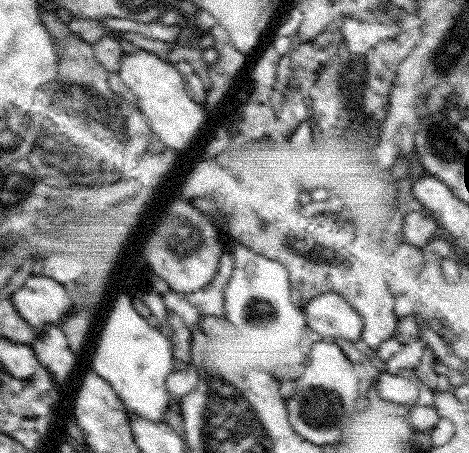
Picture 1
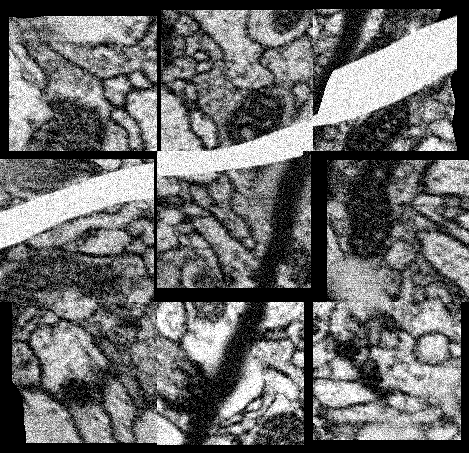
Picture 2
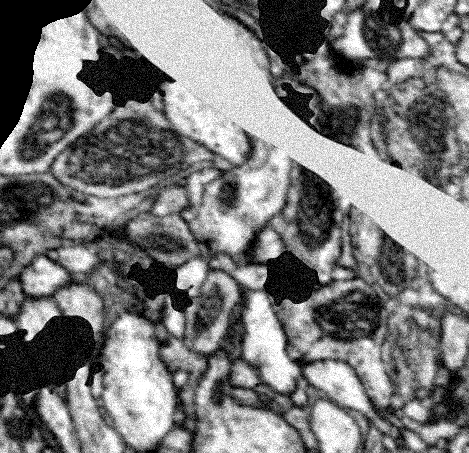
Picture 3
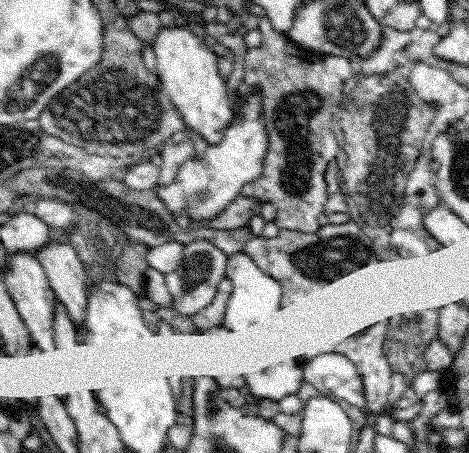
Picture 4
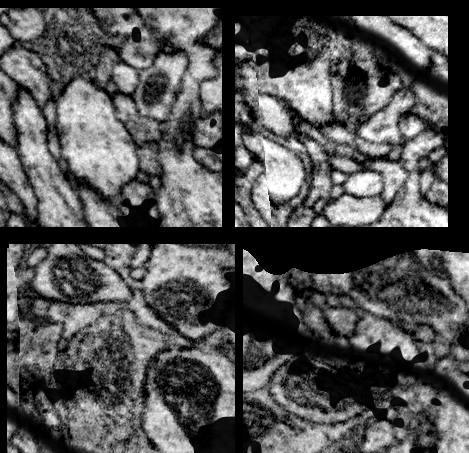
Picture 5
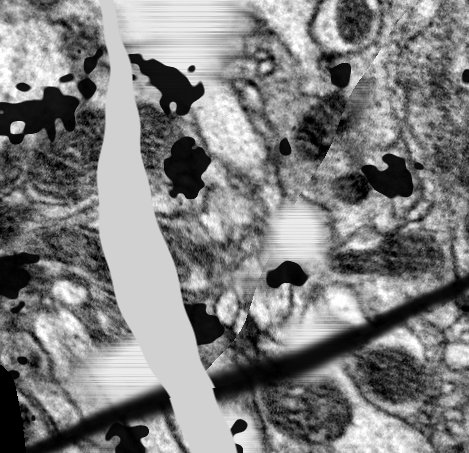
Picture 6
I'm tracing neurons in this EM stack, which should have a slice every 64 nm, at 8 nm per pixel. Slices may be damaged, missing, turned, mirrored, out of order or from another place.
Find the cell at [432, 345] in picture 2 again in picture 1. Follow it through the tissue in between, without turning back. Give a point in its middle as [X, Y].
[464, 348]

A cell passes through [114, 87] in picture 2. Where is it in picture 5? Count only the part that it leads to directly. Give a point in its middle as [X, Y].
[345, 322]

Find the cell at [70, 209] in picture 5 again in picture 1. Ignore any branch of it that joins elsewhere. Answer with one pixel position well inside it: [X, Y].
[103, 419]

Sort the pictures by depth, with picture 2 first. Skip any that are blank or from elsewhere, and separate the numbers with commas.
2, 6, 1, 4, 3, 5

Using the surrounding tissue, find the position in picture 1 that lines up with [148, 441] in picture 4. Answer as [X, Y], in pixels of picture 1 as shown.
[144, 391]

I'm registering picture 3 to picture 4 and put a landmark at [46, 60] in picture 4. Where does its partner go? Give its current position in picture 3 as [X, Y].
[55, 106]

